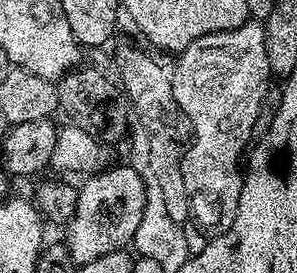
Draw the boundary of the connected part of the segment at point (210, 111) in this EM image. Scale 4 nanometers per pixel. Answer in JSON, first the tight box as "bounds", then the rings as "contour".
{"bounds":[171,19,271,235],"contour":[[[250,19],[231,31],[203,35],[188,45],[176,61],[177,66],[171,69],[173,98],[191,126],[191,144],[185,150],[181,164],[183,183],[187,183],[189,211],[192,220],[197,220],[209,235],[220,235],[235,223],[243,180],[243,158],[250,148],[255,119],[265,101],[265,92],[271,87],[264,24],[260,20]]]}

